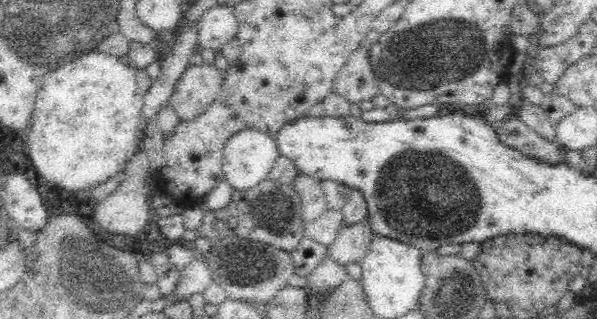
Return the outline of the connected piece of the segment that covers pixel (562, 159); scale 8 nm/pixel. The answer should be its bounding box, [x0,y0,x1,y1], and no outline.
[495,115,567,165]

